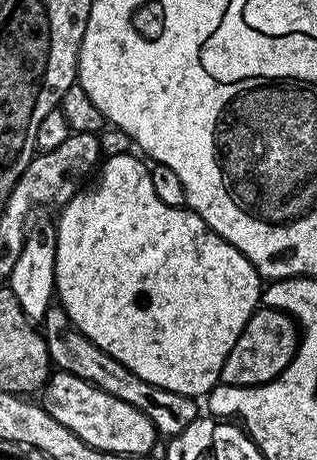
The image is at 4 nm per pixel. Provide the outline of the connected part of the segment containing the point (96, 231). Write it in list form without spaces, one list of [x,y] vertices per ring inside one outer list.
[[[138,154],[135,155],[111,155],[108,159],[106,156],[97,171],[99,180],[92,187],[84,186],[58,212],[55,228],[57,233],[55,242],[57,245],[57,257],[55,258],[57,303],[58,306],[65,309],[65,313],[69,313],[69,321],[73,321],[76,329],[85,333],[85,337],[89,337],[89,341],[93,341],[93,345],[97,345],[97,349],[109,353],[109,357],[113,357],[113,361],[117,361],[121,365],[125,365],[125,369],[137,373],[137,377],[141,377],[141,381],[149,381],[149,385],[157,385],[161,389],[169,389],[173,393],[203,397],[220,382],[221,369],[225,365],[230,350],[233,349],[233,345],[237,344],[237,339],[245,329],[246,323],[256,308],[260,306],[261,276],[255,272],[255,266],[236,247],[229,245],[229,241],[222,239],[196,211],[190,210],[186,206],[165,205],[165,201],[161,201],[161,197],[157,197],[157,192],[153,189],[151,167]]]

